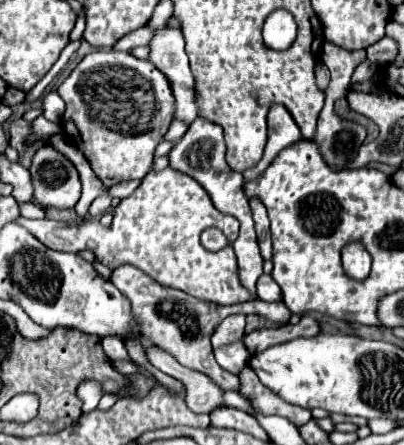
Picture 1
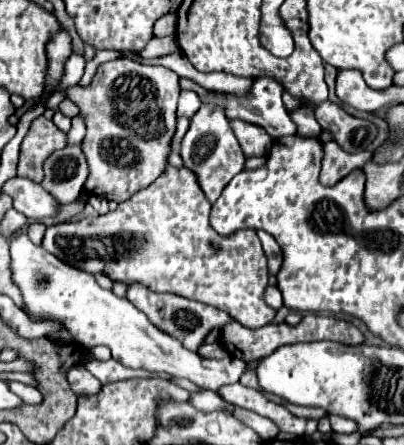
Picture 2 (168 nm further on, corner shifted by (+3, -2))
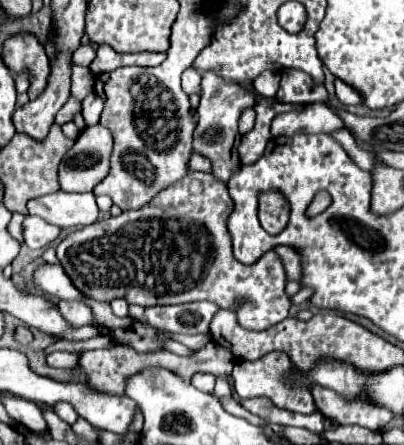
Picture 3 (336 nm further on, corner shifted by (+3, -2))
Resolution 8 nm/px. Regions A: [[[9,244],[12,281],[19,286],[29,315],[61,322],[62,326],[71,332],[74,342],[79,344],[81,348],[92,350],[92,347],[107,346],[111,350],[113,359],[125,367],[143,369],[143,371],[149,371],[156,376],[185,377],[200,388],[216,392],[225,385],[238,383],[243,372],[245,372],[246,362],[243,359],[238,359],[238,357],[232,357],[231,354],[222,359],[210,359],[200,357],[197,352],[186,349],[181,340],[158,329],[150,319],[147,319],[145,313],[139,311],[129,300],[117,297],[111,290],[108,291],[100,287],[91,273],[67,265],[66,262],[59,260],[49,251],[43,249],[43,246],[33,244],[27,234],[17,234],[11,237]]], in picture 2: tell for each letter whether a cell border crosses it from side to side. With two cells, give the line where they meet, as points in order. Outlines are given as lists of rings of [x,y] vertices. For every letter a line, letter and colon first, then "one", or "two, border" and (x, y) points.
A: one

